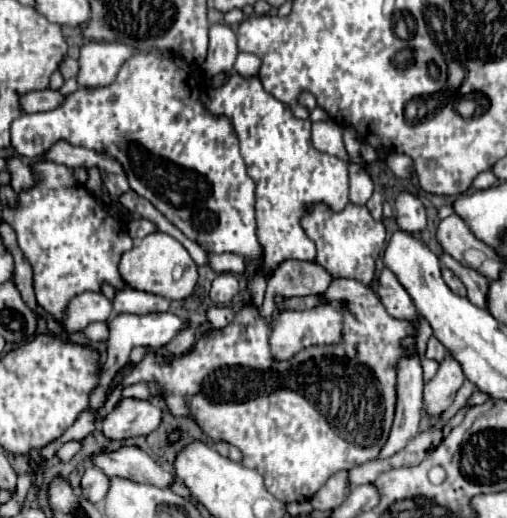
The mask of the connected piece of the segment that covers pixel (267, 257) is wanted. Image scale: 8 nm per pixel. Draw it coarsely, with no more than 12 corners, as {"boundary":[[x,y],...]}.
{"boundary":[[233,71],[207,91],[231,117],[263,253],[245,281],[313,261],[307,207],[343,211],[347,163],[317,151],[311,121]]}

